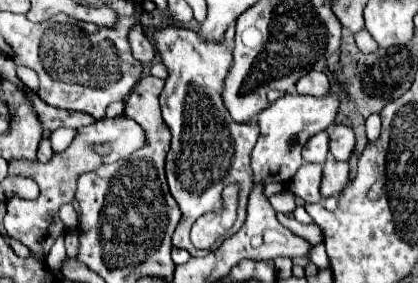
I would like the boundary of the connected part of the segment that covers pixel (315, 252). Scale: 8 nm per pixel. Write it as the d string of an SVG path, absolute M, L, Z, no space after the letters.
M320 243L320 245L310 247L310 251L308 251L308 259L310 259L312 263L320 265L320 267L328 267L328 255L326 255L326 251L324 251L324 245L322 245L322 243Z

